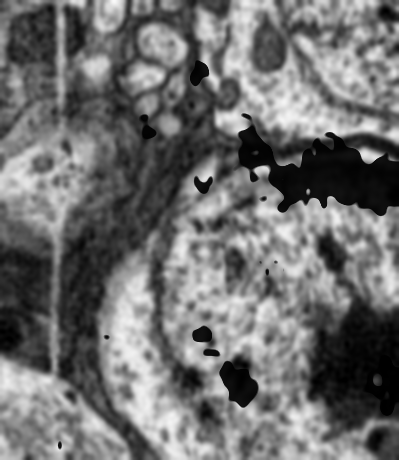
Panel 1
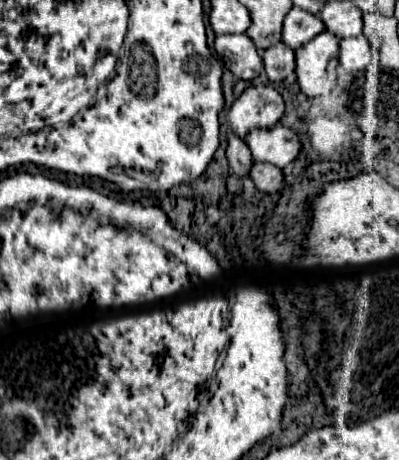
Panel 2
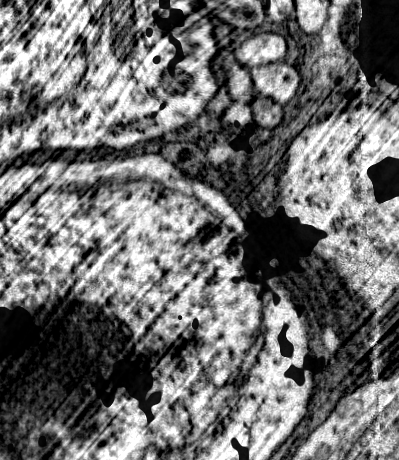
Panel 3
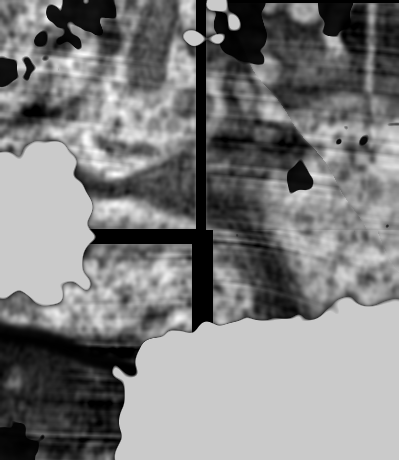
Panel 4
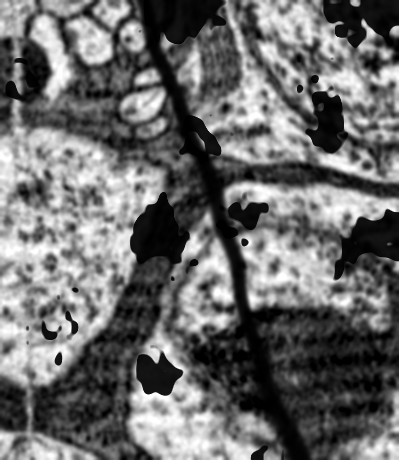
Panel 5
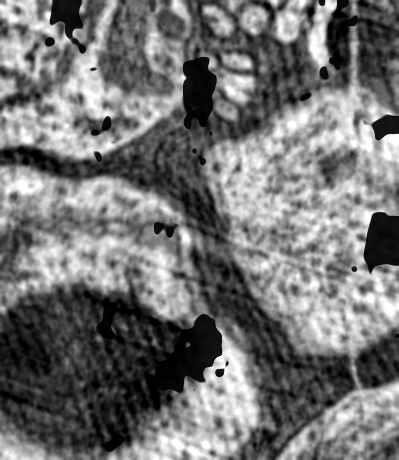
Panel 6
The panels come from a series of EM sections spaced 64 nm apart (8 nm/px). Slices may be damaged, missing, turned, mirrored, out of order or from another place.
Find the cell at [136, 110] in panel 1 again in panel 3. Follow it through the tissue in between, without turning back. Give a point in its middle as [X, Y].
[264, 113]

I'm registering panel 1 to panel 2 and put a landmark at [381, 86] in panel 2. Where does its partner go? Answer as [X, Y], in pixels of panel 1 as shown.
[51, 23]

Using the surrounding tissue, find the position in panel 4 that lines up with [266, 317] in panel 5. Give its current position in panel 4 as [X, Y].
[103, 340]

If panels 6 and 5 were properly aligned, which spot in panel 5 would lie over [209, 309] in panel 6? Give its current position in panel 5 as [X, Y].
[173, 324]

